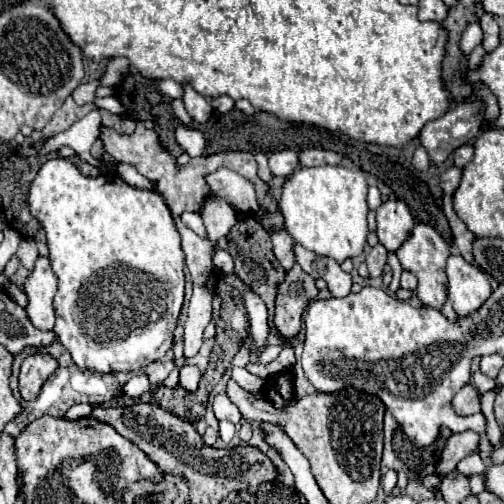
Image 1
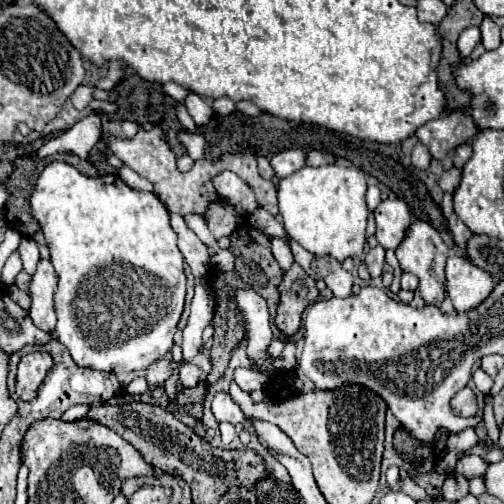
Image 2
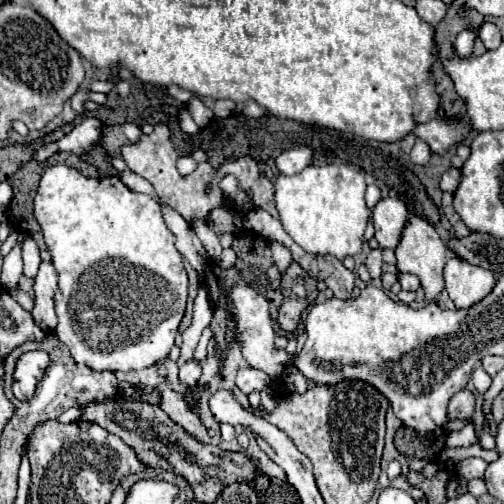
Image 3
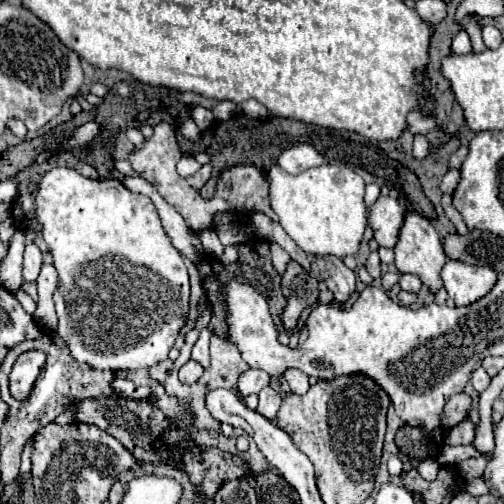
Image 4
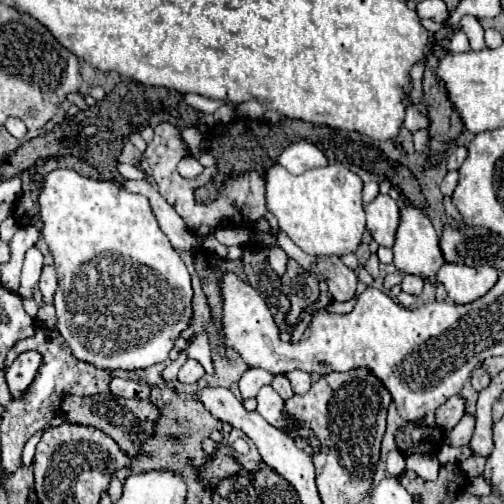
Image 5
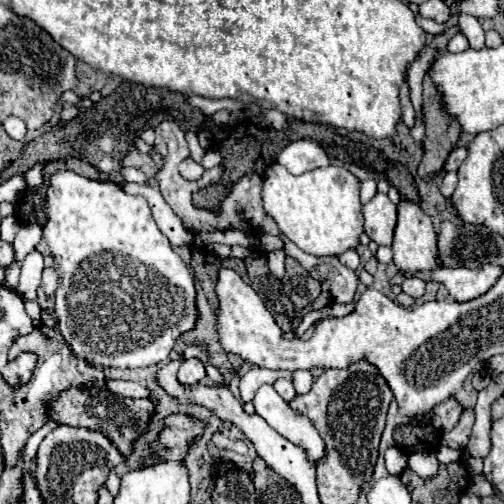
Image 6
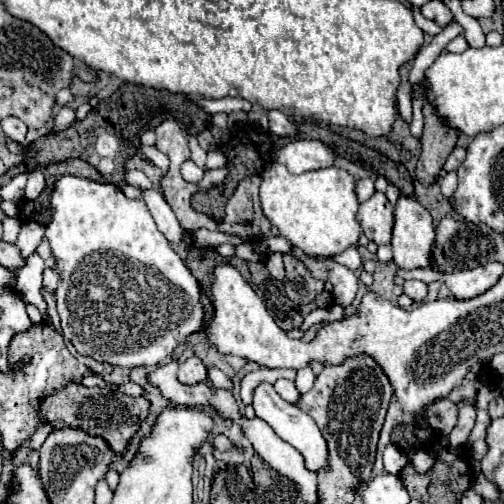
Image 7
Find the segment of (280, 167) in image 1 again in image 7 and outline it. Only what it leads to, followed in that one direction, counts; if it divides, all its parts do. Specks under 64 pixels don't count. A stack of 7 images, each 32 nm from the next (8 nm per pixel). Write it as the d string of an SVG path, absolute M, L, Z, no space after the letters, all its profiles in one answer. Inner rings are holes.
M294 140L276 152L276 162L284 164L292 174L302 174L332 166L334 154L320 140Z

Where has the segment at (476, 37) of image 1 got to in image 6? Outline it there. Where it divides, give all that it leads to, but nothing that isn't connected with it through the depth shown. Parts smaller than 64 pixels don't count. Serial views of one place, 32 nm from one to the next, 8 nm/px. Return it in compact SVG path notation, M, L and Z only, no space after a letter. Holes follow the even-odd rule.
M456 32L454 38L448 42L448 50L450 50L450 52L464 52L464 50L468 50L468 40L466 40L466 36L464 36L462 32Z

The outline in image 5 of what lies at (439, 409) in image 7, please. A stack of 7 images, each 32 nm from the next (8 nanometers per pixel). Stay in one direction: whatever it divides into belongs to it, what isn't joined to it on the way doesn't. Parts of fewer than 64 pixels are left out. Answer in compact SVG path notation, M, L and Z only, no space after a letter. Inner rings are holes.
M452 396L438 410L438 416L436 416L438 426L444 430L452 430L462 420L464 414L466 414L466 400L462 396Z

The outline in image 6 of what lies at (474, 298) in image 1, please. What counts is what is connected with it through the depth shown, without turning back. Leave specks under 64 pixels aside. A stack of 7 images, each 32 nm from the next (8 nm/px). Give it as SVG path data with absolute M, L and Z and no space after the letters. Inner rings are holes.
M484 264L476 270L468 270L468 268L438 268L436 272L416 272L416 274L404 274L404 276L420 276L424 280L436 280L442 282L448 290L448 294L456 300L456 302L468 302L474 300L482 294L486 294L496 280L500 278L502 268L492 266L492 264Z

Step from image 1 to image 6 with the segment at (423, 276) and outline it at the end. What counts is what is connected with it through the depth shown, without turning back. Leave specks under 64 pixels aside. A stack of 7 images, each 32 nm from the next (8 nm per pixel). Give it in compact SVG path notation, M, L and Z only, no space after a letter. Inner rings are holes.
M402 200L398 204L398 224L392 250L394 264L402 272L430 272L440 268L432 220L410 200Z

